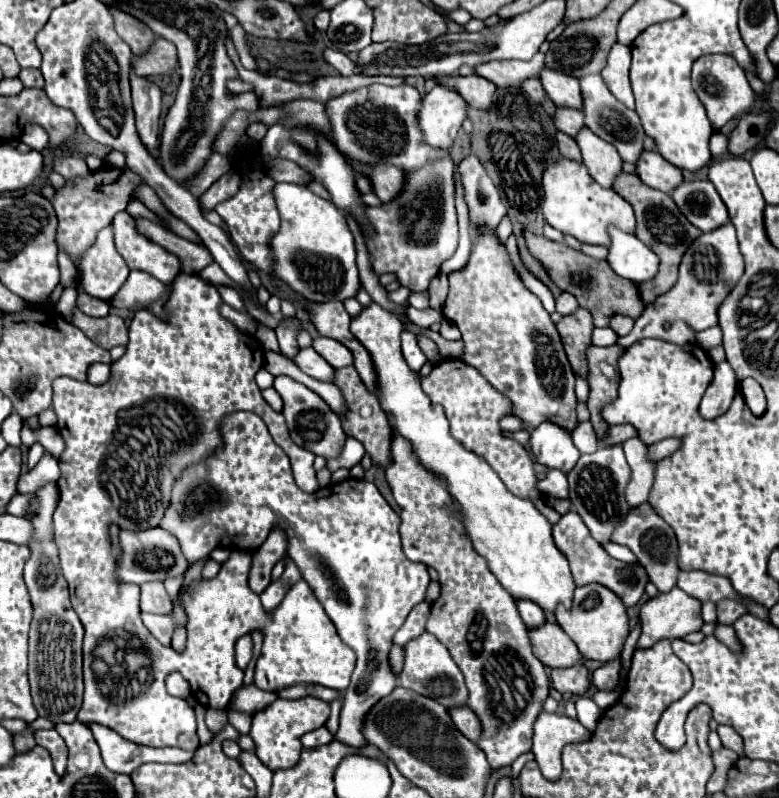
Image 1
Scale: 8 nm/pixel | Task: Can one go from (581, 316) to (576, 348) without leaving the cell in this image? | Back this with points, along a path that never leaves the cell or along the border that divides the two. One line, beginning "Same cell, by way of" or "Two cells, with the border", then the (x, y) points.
Same cell, by way of (583, 327)

